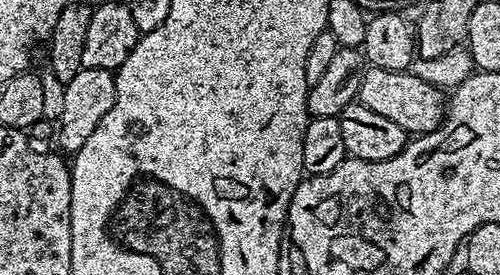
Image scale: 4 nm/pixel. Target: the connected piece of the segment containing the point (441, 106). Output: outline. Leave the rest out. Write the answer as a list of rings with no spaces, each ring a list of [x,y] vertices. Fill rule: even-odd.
[[[377,65],[361,72],[358,101],[359,104],[370,107],[370,111],[377,115],[398,123],[398,127],[402,127],[409,135],[433,133],[446,116],[446,97],[439,88],[420,79],[411,71],[383,69]]]

